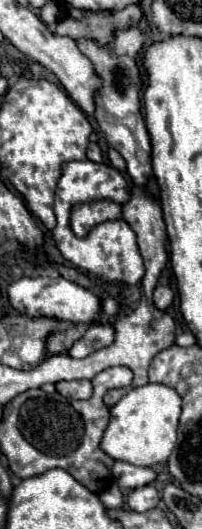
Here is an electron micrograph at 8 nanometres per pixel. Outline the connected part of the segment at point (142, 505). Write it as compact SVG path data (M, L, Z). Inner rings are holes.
M144 485L126 493L126 505L138 513L154 509L158 503L160 503L160 495L154 485Z

